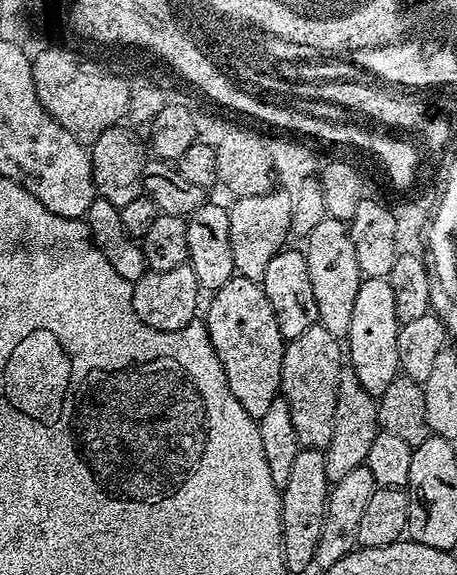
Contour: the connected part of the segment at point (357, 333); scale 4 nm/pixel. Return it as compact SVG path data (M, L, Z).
M384 276L364 277L351 313L351 326L347 337L347 364L355 378L359 378L363 390L370 392L374 398L380 398L383 390L387 390L387 386L391 386L391 382L399 374L398 327L395 293L391 291L388 279Z

